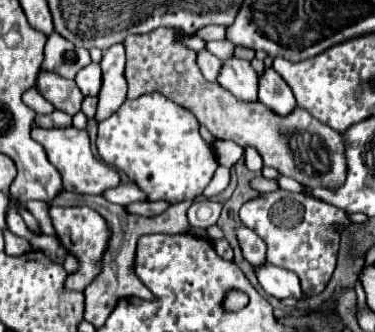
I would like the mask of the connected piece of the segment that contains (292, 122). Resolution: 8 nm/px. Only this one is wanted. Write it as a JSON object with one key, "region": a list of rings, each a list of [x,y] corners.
{"region":[[[157,28],[149,34],[131,34],[123,40],[123,46],[127,50],[125,78],[129,84],[129,100],[159,92],[187,108],[217,140],[233,140],[241,148],[255,148],[265,166],[277,168],[279,174],[289,176],[303,186],[339,188],[345,182],[345,136],[315,120],[307,110],[297,106],[289,116],[279,116],[259,100],[237,100],[219,84],[203,78],[195,62],[195,52],[177,44],[175,32],[169,32],[169,28]]]}

